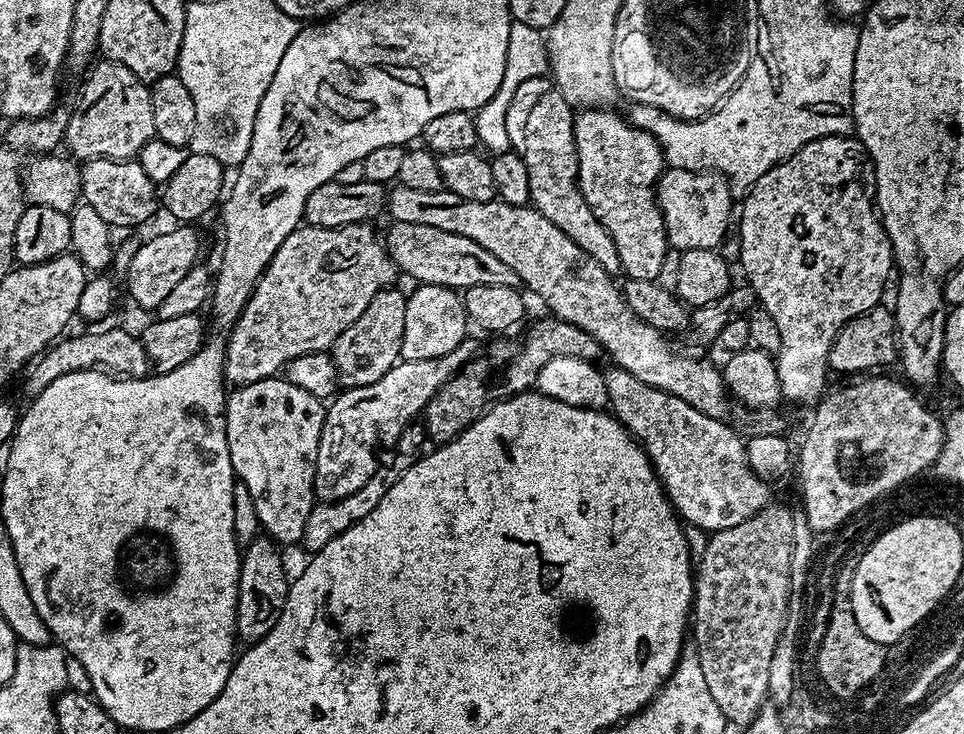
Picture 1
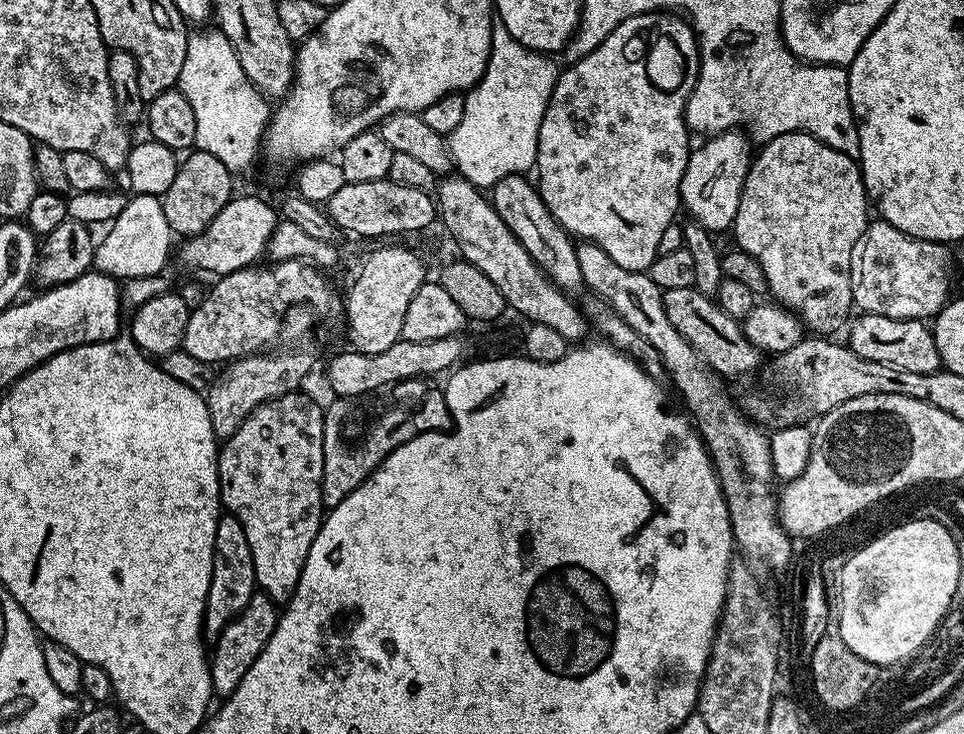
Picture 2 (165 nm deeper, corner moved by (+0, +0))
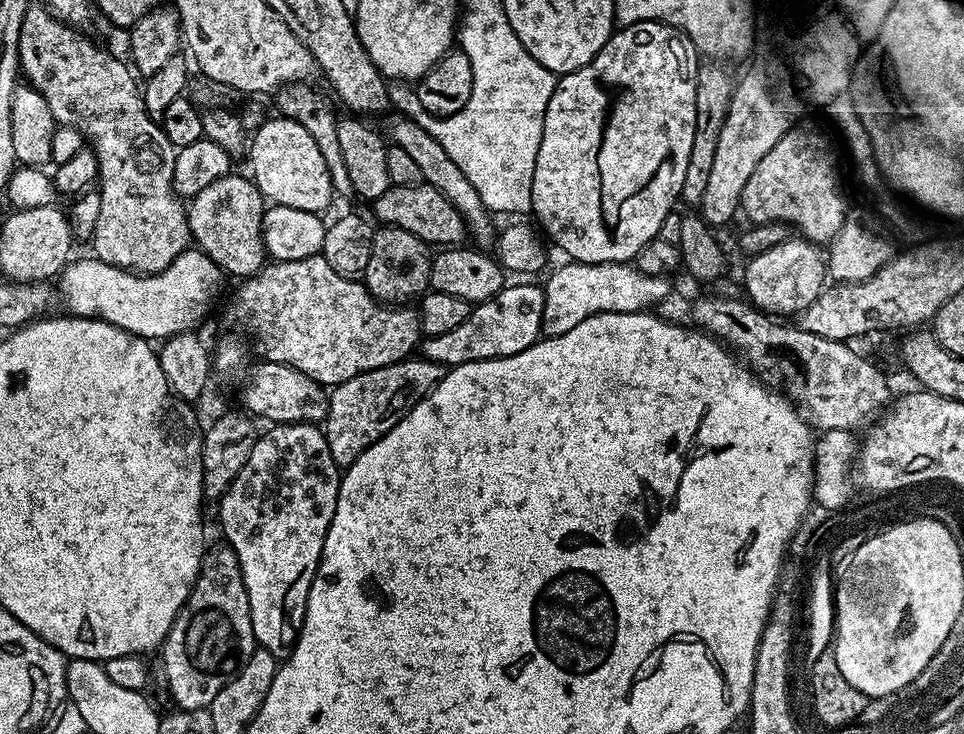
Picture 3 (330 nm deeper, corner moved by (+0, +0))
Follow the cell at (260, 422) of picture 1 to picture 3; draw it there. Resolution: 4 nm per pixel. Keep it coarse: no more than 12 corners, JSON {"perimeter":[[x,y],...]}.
{"perimeter":[[273,424],[218,501],[283,662],[338,506],[323,427]]}

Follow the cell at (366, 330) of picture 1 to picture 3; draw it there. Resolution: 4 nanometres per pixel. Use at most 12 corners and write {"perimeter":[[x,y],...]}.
{"perimeter":[[401,228],[373,234],[362,283],[404,306],[429,291],[433,253]]}

